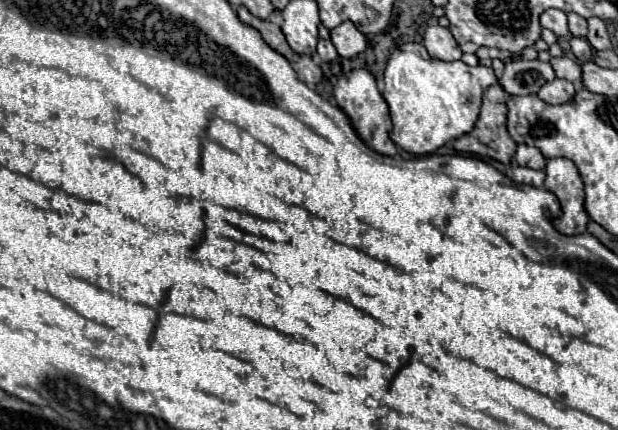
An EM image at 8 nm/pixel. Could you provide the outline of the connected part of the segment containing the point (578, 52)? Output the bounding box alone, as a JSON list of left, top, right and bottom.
[570,38,592,62]

